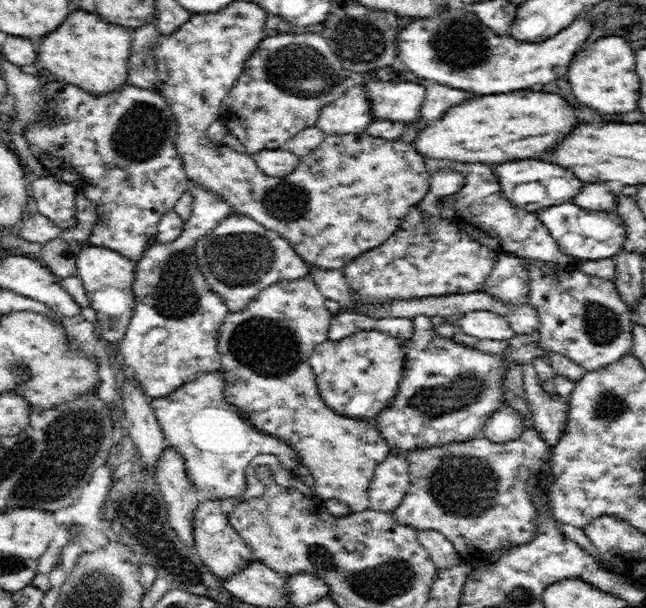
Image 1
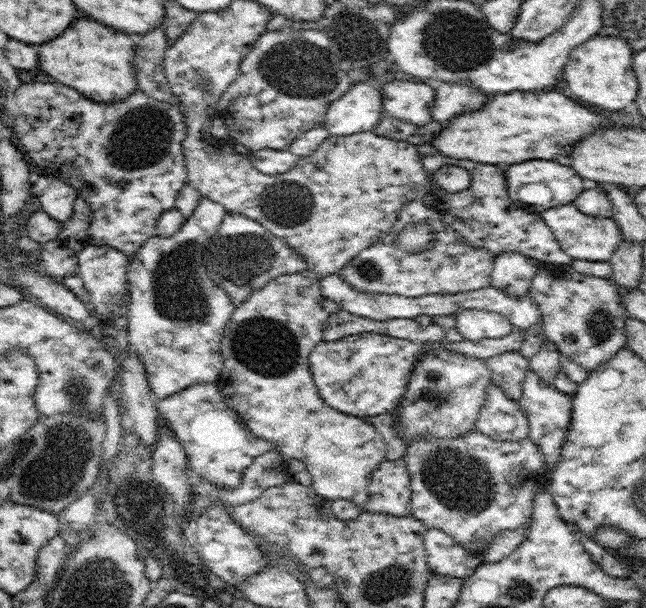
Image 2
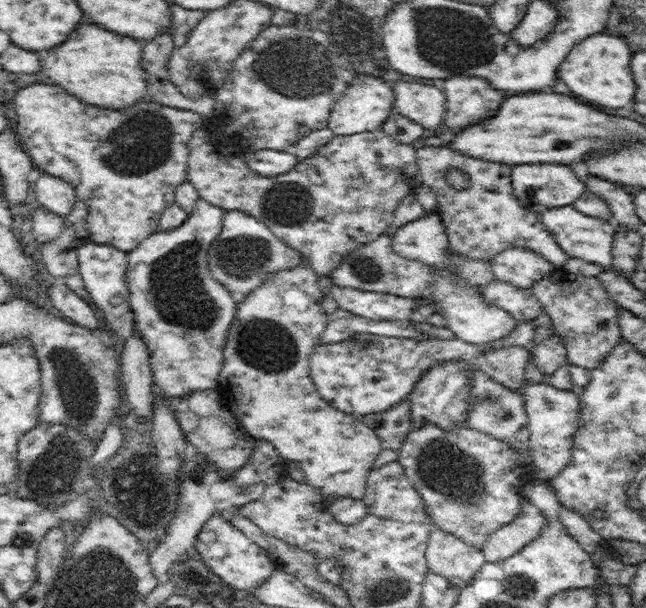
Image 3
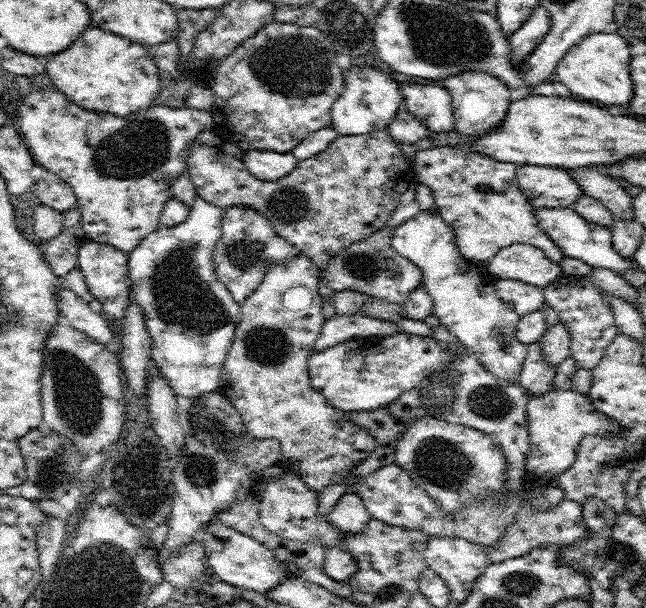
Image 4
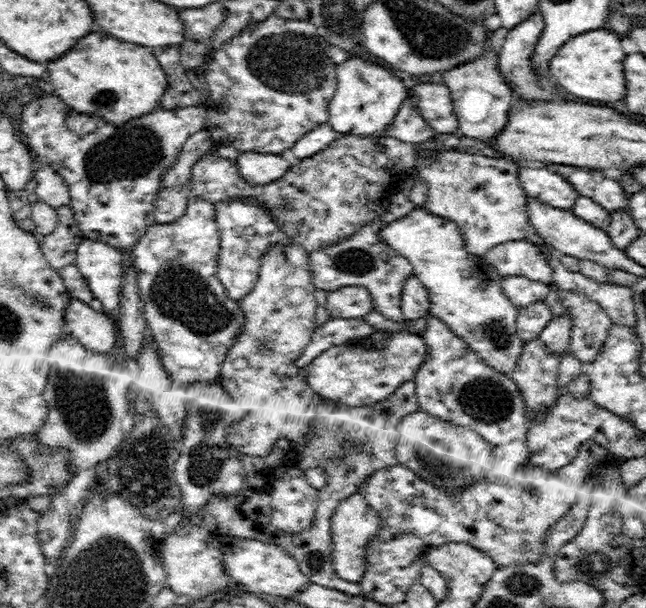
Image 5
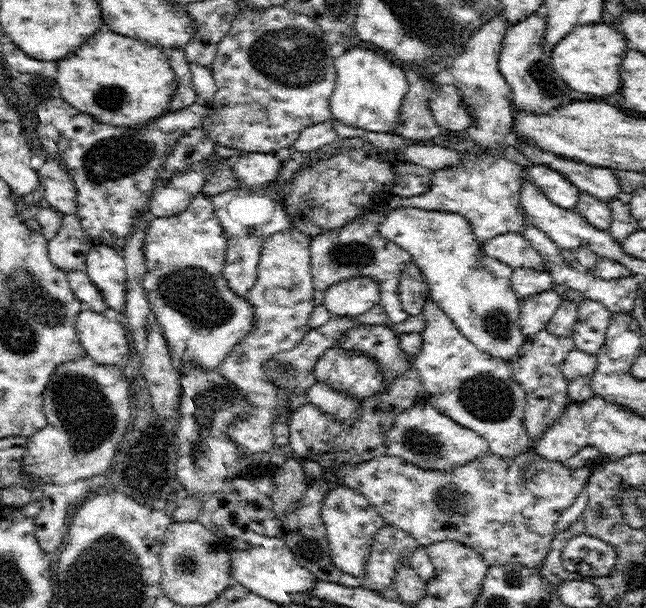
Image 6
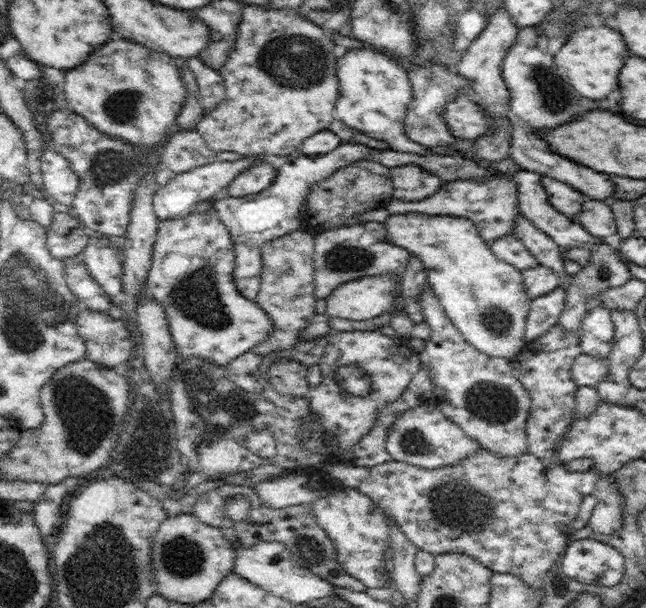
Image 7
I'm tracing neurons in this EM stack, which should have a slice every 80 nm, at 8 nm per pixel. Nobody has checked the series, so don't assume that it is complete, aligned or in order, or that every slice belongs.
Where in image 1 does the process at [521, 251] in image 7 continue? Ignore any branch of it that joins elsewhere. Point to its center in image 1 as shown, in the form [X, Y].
[509, 281]

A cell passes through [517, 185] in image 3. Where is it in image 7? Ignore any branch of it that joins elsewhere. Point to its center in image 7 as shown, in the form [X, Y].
[563, 198]

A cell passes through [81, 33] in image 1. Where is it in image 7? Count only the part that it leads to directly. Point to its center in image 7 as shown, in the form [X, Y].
[128, 92]

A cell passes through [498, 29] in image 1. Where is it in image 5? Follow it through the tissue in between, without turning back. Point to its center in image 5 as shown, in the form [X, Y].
[517, 0]

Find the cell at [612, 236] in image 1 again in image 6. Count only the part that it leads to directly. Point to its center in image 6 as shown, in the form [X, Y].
[569, 230]

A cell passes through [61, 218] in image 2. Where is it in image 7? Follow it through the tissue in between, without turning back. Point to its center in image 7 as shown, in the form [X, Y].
[58, 180]

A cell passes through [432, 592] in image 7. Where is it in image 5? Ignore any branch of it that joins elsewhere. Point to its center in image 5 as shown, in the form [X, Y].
[467, 569]

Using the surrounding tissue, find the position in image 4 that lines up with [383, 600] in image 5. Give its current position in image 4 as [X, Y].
[379, 599]

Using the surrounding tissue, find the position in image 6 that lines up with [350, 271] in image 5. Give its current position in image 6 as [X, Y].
[351, 266]

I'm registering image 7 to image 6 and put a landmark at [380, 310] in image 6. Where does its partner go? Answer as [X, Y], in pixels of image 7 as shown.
[383, 316]

